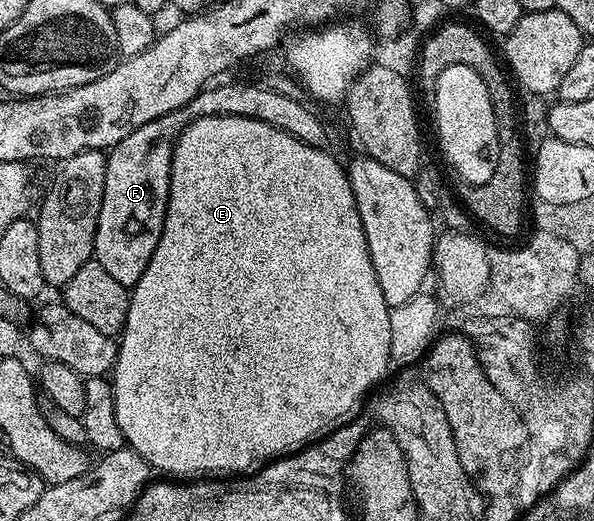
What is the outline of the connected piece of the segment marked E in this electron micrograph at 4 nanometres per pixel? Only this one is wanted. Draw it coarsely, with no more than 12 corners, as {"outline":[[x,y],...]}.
{"outline":[[176,137],[110,371],[164,476],[244,476],[385,381],[348,171]]}

